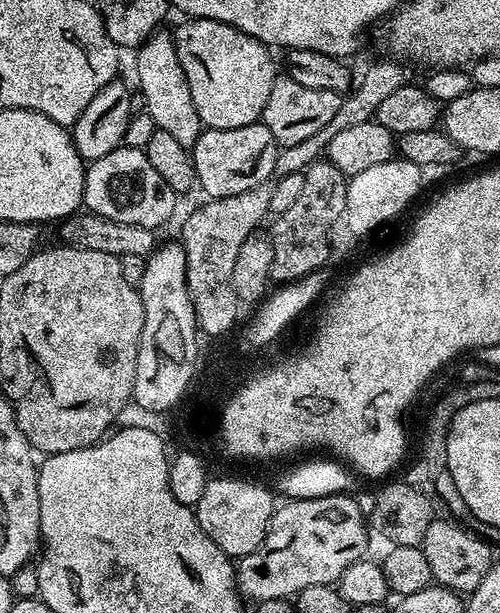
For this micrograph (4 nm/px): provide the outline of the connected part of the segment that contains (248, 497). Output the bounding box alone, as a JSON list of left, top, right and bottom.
[195,477,275,560]

